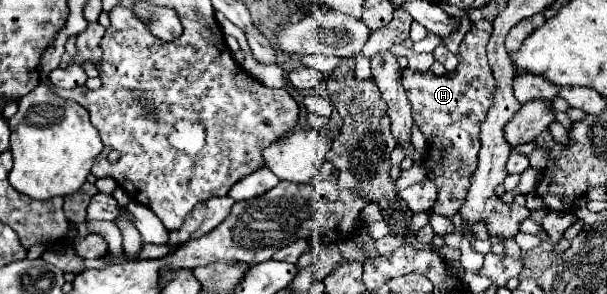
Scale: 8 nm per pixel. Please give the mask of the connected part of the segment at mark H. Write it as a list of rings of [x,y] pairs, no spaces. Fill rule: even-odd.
[[[488,19],[472,23],[470,31],[460,43],[460,63],[456,71],[448,71],[444,75],[412,71],[410,67],[402,71],[402,85],[412,107],[412,119],[426,137],[424,167],[432,171],[438,185],[438,199],[432,211],[444,217],[454,217],[466,201],[470,177],[478,167],[480,123],[486,119],[488,109],[494,103],[496,85],[486,61],[486,43],[490,39],[490,31],[492,21]]]

